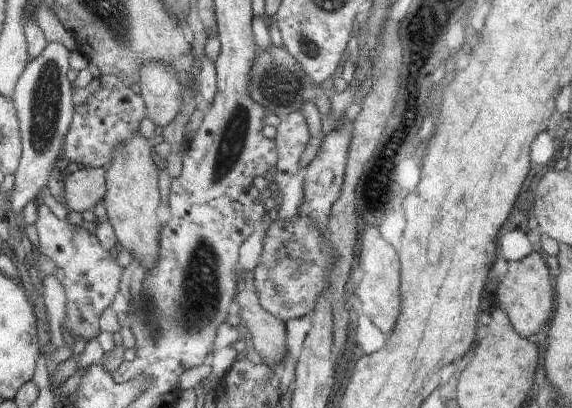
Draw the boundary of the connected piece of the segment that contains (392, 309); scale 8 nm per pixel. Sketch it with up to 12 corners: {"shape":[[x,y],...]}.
{"shape":[[371,225],[347,291],[385,335],[399,313],[399,259]]}

